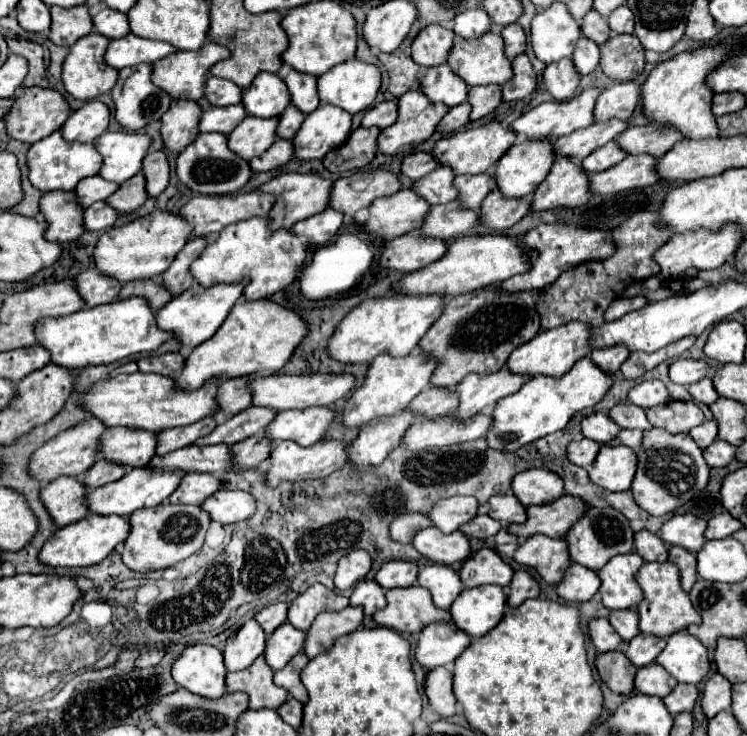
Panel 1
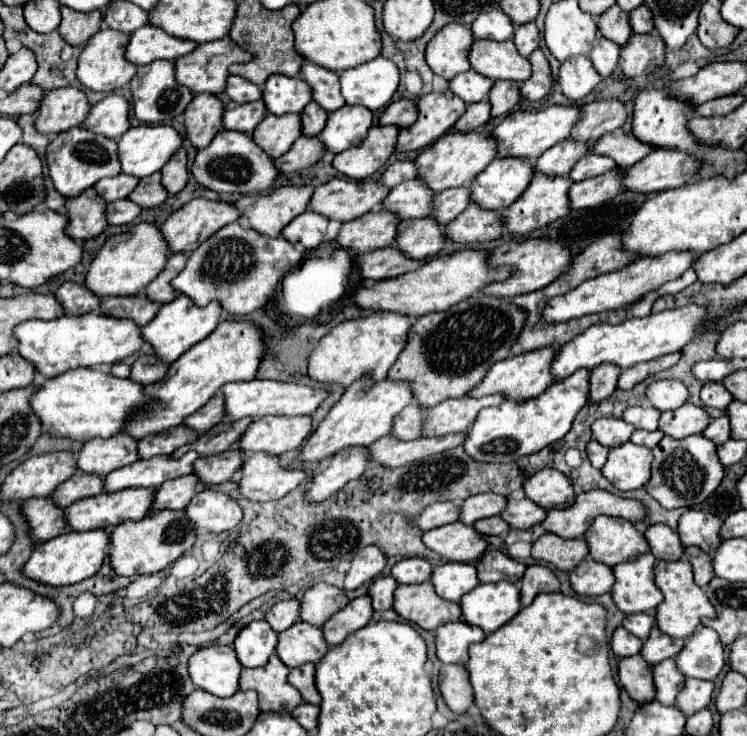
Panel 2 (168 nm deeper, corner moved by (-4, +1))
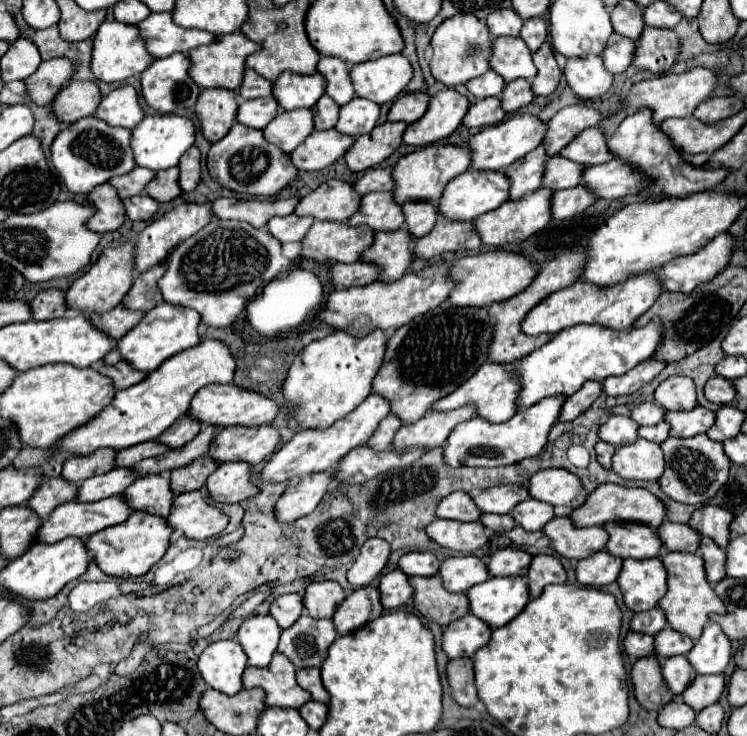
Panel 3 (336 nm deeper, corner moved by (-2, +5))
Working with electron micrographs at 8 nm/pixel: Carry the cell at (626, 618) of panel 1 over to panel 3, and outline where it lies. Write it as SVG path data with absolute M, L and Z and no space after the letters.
M651 608L647 612L639 612L631 620L631 630L641 632L641 634L651 634L655 636L659 630L663 630L667 624L665 614L661 608Z

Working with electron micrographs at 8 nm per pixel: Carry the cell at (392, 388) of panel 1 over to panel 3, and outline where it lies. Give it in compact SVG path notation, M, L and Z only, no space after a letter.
M371 394L351 414L347 414L343 420L337 420L329 428L325 428L325 430L301 430L301 432L297 432L287 444L283 444L273 454L273 458L265 464L261 476L267 478L267 480L277 480L277 482L281 482L281 480L295 482L301 476L335 468L339 464L339 460L349 450L353 450L357 446L363 446L367 442L367 438L371 438L371 434L375 432L375 426L379 426L379 422L389 412L391 412L391 406L389 406L387 398L379 398L379 394Z

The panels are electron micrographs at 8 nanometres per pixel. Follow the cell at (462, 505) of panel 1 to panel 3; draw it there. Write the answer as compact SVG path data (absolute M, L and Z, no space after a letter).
M517 484L487 488L487 490L481 490L473 496L479 510L485 512L485 514L489 514L489 512L509 514L519 502L523 502L527 498L529 498L529 492L523 486L517 486Z

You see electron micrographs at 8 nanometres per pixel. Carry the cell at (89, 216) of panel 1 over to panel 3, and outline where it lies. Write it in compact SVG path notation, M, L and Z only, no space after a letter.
M139 194L139 196L131 196L123 200L123 208L127 210L129 220L147 220L157 212L159 202L155 202L147 194Z

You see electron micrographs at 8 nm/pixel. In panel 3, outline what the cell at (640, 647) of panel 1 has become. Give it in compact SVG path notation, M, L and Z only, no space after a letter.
M669 626L663 628L659 634L655 634L655 656L659 658L687 654L691 646L693 646L693 640L689 636L683 636Z

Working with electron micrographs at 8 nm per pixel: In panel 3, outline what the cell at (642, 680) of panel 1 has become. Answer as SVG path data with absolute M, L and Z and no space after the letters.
M671 656L661 664L661 672L665 678L667 688L671 690L673 696L679 696L689 684L691 676L695 678L695 670L691 670L691 664L687 662L685 656Z

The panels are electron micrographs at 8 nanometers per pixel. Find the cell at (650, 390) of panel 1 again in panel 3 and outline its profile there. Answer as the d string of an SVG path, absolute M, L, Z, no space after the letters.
M671 376L655 390L655 402L665 410L691 410L697 406L695 384L687 376Z

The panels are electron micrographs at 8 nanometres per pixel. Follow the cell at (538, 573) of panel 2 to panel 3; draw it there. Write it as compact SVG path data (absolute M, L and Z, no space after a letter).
M535 556L529 566L527 578L529 578L529 594L531 598L537 598L545 586L563 584L567 580L567 574L555 556Z

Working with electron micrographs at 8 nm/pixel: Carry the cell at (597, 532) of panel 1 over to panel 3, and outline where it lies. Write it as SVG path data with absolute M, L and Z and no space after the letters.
M609 522L609 524L603 524L603 528L609 534L605 550L613 556L619 556L623 560L625 558L643 560L643 558L655 558L661 552L661 546L663 546L661 540L645 524Z

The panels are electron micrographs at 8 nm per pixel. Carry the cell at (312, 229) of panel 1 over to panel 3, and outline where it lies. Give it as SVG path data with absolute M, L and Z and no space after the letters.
M289 214L283 218L271 218L267 224L267 230L279 240L279 242L299 242L305 238L309 226L315 220L311 216L297 216L297 214Z

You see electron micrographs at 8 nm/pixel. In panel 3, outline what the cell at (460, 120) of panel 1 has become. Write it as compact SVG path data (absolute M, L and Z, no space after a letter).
M483 98L483 100L477 100L475 104L469 106L469 110L463 118L463 126L479 128L479 126L497 124L503 118L505 118L505 112L501 110L499 98Z

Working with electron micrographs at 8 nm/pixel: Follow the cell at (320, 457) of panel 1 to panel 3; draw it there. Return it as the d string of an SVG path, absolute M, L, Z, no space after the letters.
M225 462L207 480L207 492L215 502L243 502L259 494L253 482L253 466L245 462Z

